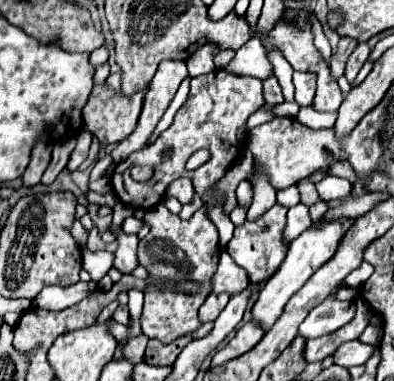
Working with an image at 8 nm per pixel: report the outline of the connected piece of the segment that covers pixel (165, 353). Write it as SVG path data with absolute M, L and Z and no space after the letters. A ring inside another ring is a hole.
M204 323L204 325L200 325L194 333L188 333L186 337L180 337L178 341L172 341L172 343L168 343L168 345L150 339L150 341L148 341L148 347L146 347L148 353L146 353L144 357L146 357L148 363L152 363L152 365L172 365L172 363L176 361L178 353L180 353L190 341L194 341L194 339L198 339L198 337L206 337L206 333L210 333L210 329L212 329L212 323Z

